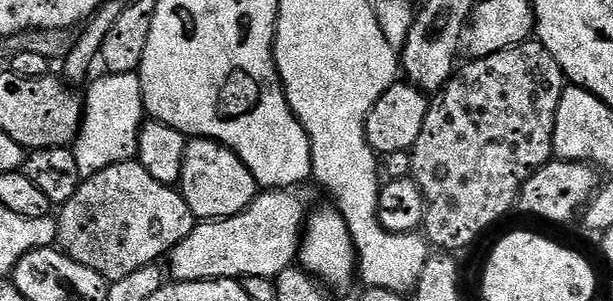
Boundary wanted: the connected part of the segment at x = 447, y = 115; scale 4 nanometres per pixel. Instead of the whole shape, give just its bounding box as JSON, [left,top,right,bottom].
[410,41,566,253]

